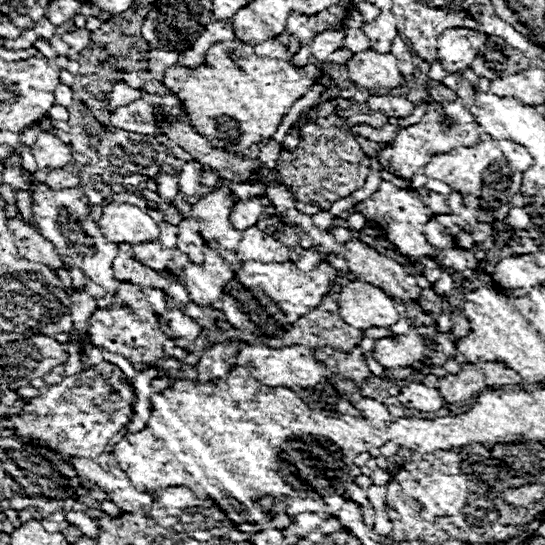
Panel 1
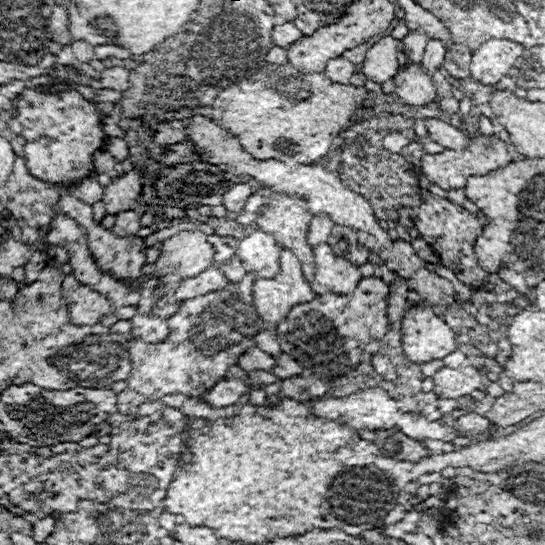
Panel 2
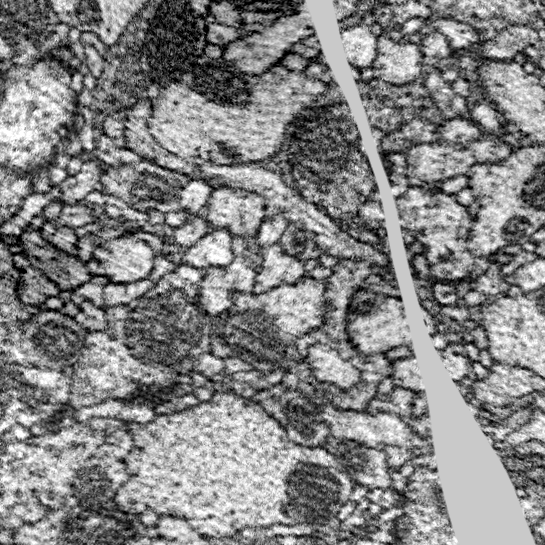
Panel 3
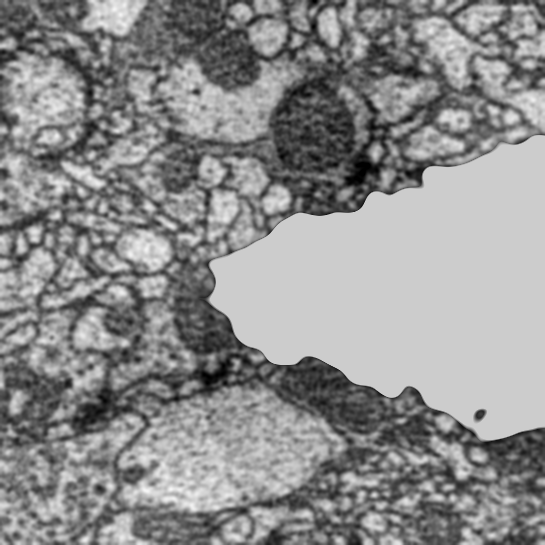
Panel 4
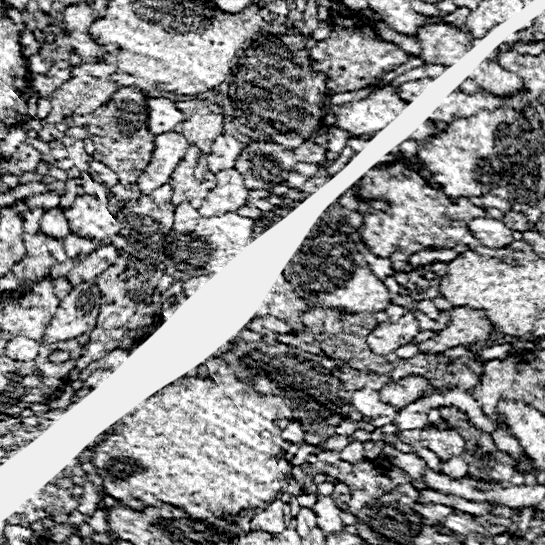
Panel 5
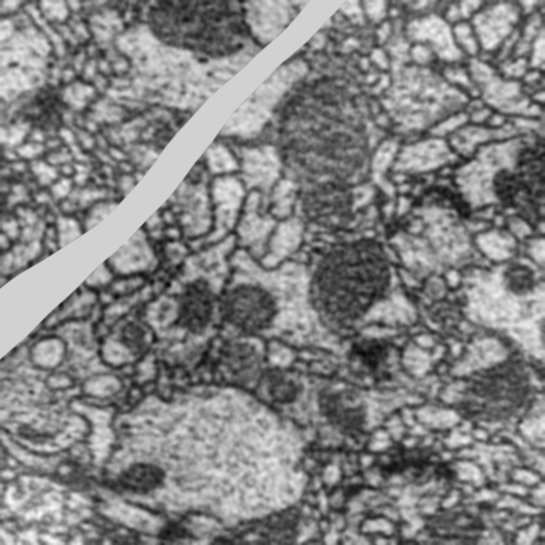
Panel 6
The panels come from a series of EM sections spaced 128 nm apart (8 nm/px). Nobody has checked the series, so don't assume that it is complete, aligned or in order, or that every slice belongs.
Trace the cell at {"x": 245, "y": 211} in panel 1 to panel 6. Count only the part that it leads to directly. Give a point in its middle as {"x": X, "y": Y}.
{"x": 284, "y": 197}

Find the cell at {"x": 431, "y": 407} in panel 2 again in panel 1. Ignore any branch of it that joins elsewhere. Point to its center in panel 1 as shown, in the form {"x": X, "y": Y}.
{"x": 351, "y": 365}

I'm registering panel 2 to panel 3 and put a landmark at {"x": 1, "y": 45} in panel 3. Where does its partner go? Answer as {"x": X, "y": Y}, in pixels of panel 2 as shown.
{"x": 4, "y": 61}

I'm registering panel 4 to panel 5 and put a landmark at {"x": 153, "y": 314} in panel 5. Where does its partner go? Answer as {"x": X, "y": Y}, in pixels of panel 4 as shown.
{"x": 215, "y": 354}

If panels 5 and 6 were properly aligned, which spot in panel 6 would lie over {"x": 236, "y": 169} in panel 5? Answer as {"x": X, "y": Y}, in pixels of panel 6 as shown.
{"x": 299, "y": 217}

